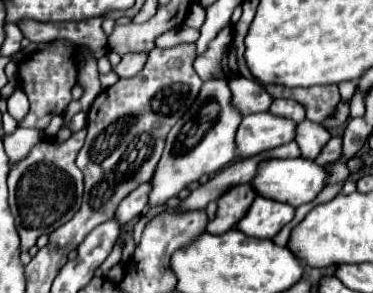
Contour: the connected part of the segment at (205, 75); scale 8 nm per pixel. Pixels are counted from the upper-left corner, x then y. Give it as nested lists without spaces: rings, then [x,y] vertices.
[[[231,24],[219,30],[215,40],[209,42],[207,50],[195,58],[195,70],[199,72],[201,80],[209,80],[213,76],[227,76],[221,68],[221,58],[232,42],[233,30]]]

